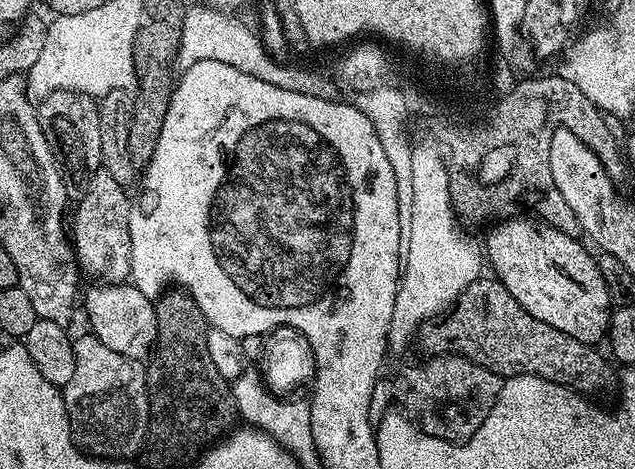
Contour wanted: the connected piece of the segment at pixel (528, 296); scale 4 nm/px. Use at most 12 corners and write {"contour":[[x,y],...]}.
{"contour":[[528,217],[486,261],[534,319],[599,346],[614,302],[589,246]]}

